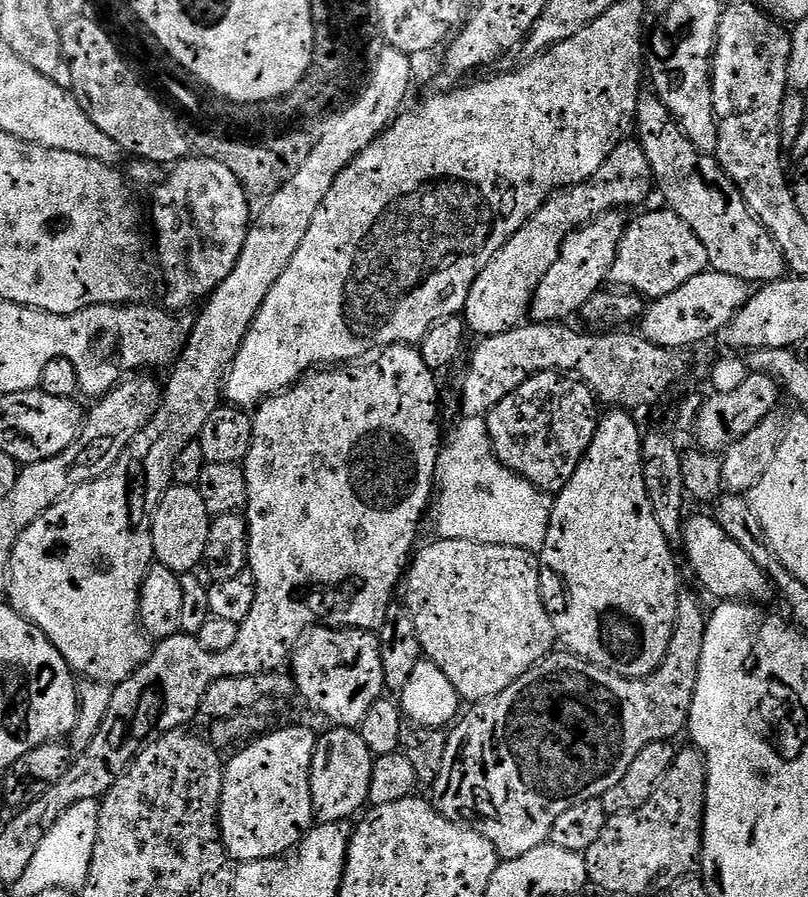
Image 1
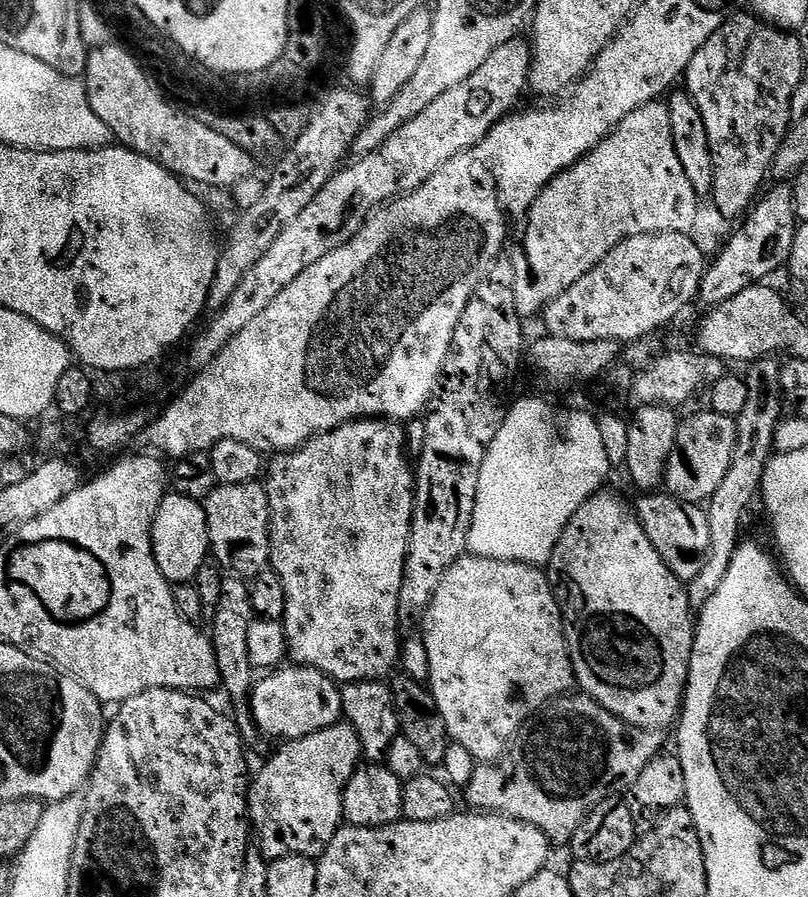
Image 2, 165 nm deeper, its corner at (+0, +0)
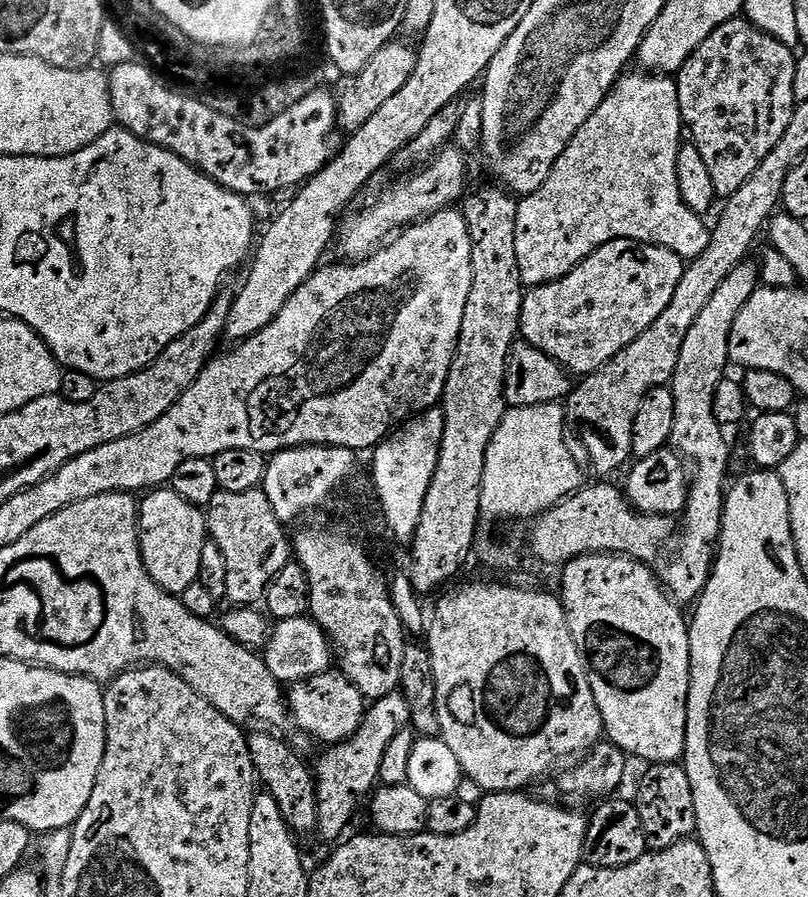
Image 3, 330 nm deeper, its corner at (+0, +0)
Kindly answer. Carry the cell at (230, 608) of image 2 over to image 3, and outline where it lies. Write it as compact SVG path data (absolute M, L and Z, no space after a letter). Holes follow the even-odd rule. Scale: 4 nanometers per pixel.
M256 730L260 732L247 733L248 745L250 746L250 754L252 761L256 767L256 774L259 783L262 785L263 791L267 795L274 798L274 802L278 802L278 810L282 810L282 818L288 823L293 833L300 832L316 832L316 823L318 822L318 802L316 801L316 778L310 764L307 764L290 745L284 740L279 740L276 736L271 736L271 731Z

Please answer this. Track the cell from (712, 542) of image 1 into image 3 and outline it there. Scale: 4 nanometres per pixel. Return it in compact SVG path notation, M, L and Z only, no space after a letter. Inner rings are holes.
M592 484L581 487L579 492L567 496L562 503L556 505L549 512L531 521L532 533L528 536L528 544L532 552L544 564L557 564L563 566L579 556L593 554L611 554L614 556L628 556L632 560L653 562L664 552L668 543L673 543L678 532L678 524L670 516L648 516L645 512L638 512L628 501L627 495L620 492L612 484Z

